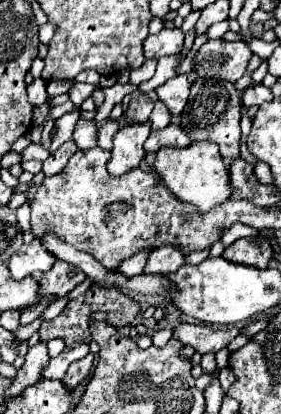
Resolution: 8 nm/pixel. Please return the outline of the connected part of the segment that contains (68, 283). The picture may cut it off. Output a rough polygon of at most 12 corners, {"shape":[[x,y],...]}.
{"shape":[[65,261],[33,273],[39,295],[67,295],[85,273]]}

